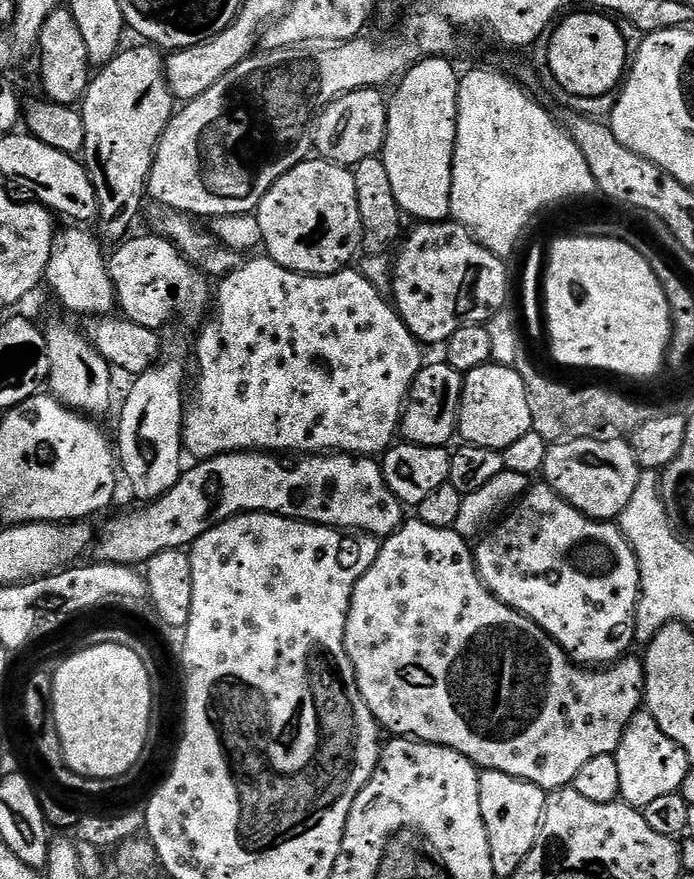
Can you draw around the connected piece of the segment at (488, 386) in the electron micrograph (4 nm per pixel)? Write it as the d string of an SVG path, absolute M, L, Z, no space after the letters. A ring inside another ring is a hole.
M489 362L470 370L464 377L458 436L463 443L477 444L503 450L510 442L522 438L522 434L532 431L530 398L526 382L515 367Z

